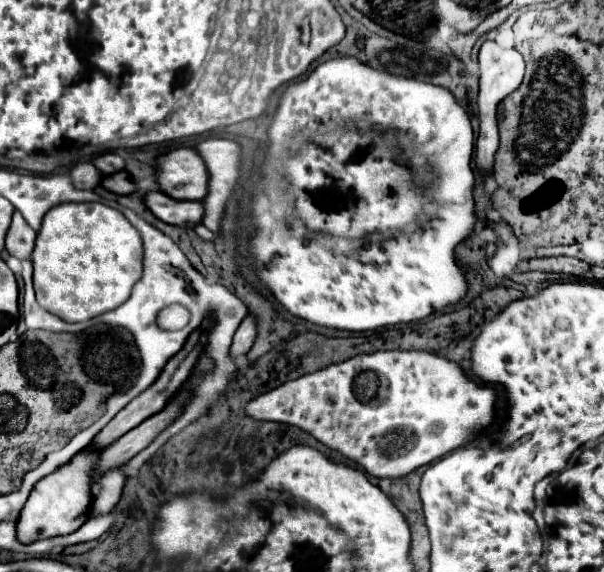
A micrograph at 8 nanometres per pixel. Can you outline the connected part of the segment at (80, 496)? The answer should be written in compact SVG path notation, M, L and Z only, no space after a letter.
M80 451L72 457L70 463L62 465L48 477L36 483L32 489L20 517L16 523L16 537L22 543L34 543L58 535L74 533L86 519L90 509L90 483L92 483L92 467L100 453Z

